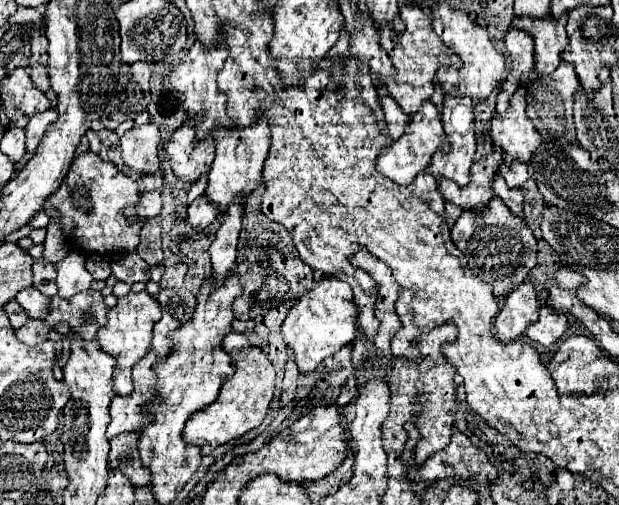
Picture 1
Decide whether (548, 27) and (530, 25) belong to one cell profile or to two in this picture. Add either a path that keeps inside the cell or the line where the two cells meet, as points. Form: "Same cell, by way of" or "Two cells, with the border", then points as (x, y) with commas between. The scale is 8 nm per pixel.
Same cell, by way of (538, 28)

